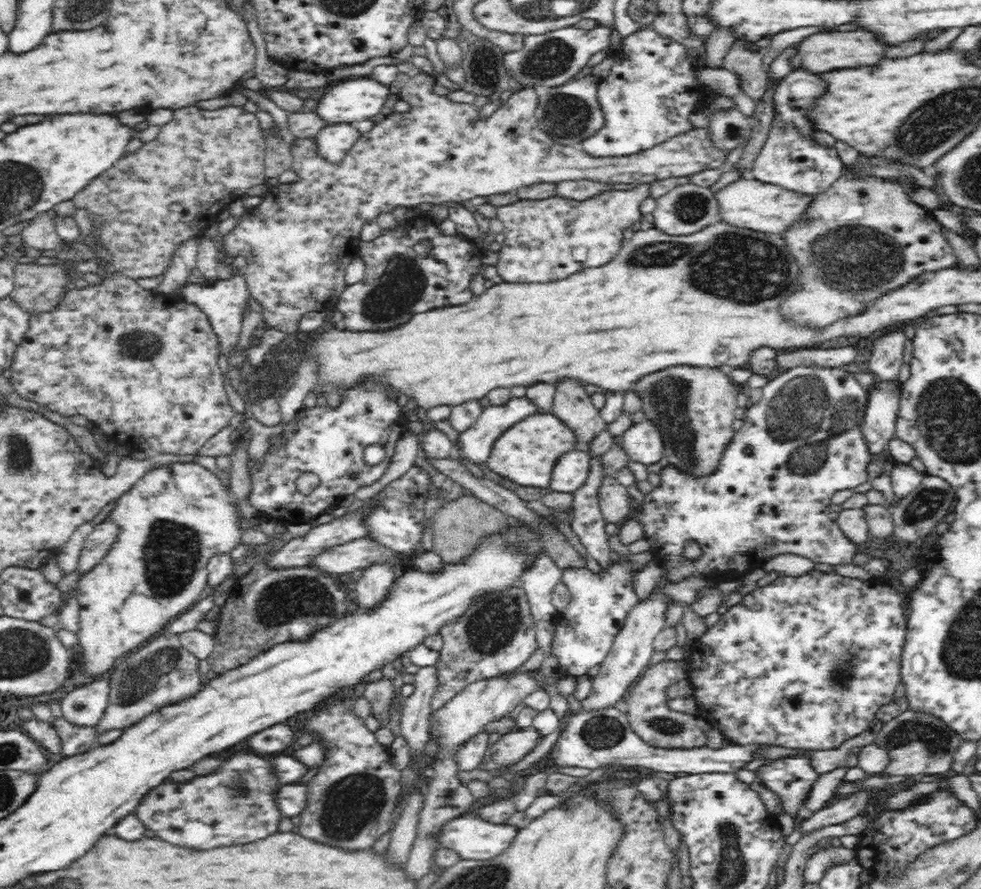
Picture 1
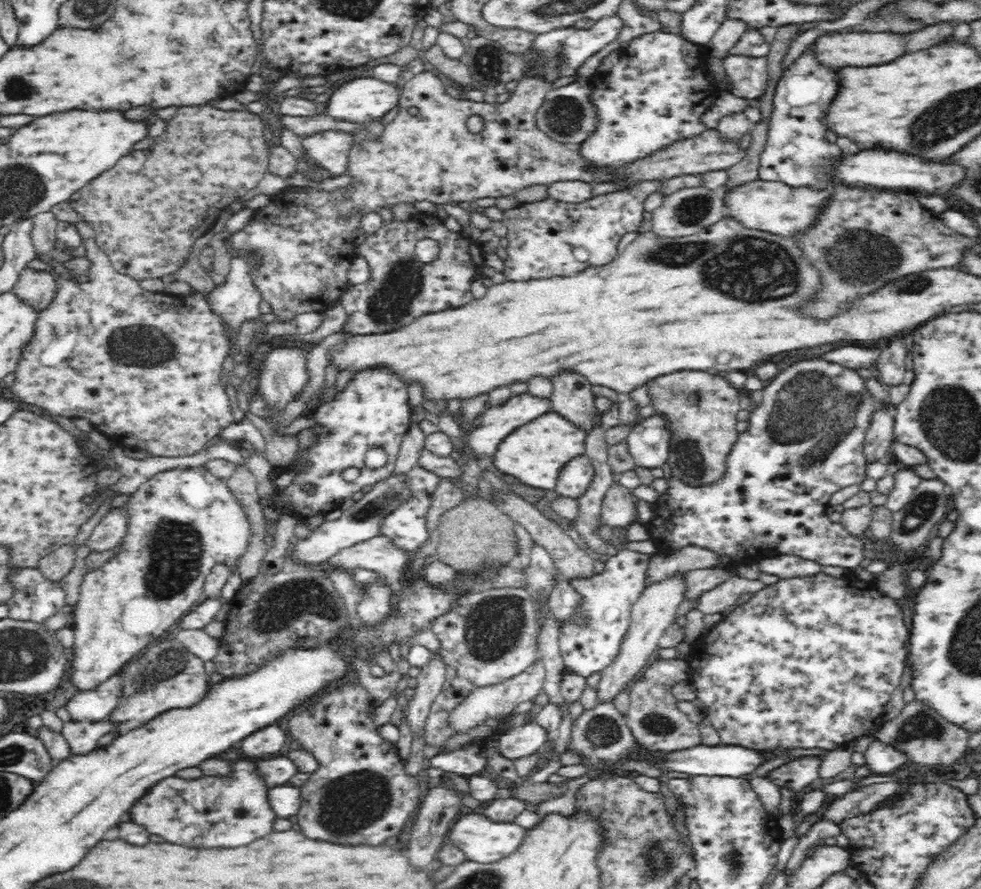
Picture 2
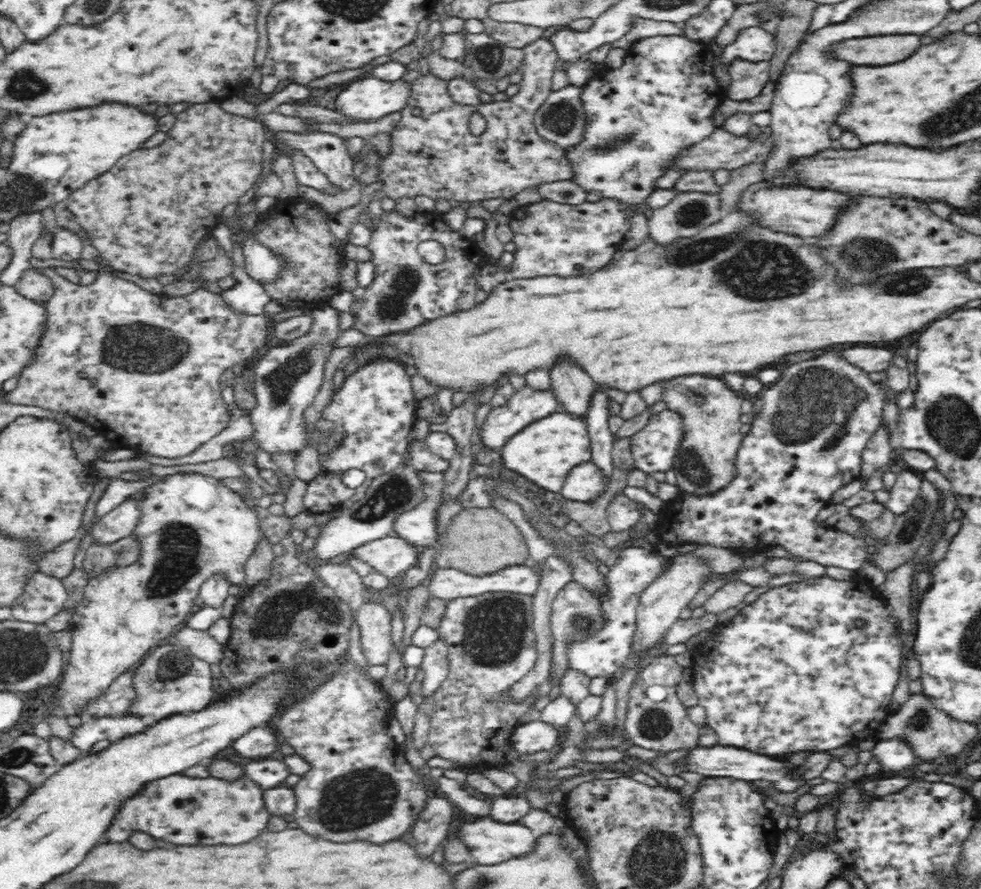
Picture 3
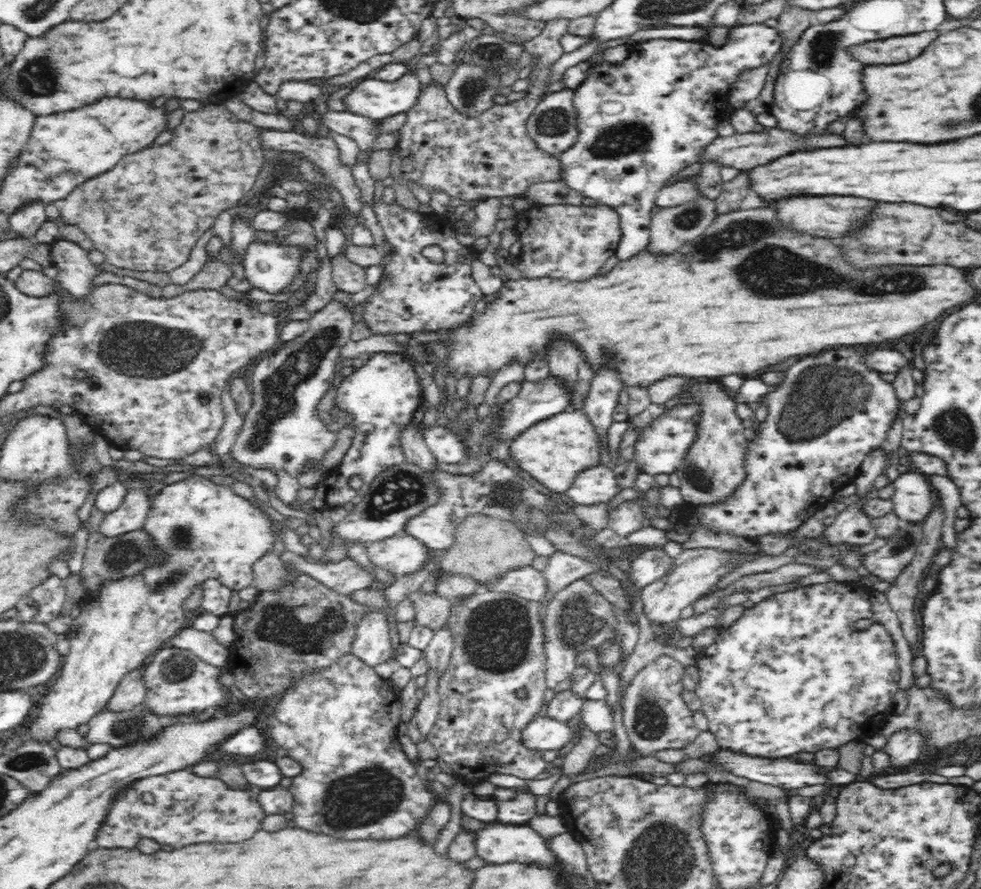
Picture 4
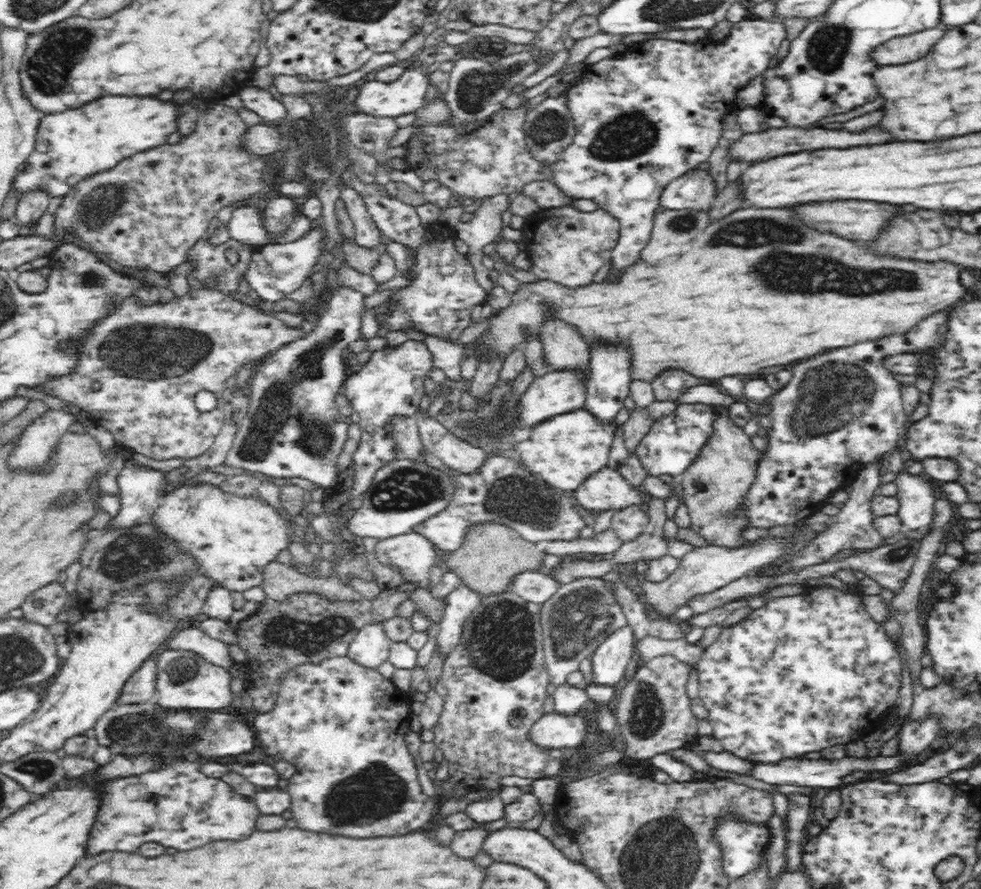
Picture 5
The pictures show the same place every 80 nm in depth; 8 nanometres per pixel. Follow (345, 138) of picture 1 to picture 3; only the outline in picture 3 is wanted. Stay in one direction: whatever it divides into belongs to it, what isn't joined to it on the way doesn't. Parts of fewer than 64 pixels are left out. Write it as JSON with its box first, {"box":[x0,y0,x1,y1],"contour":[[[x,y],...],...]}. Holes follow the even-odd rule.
{"box":[272,132,355,192],"contour":[[[277,132],[272,136],[278,146],[288,146],[292,150],[300,150],[304,156],[325,174],[334,186],[348,192],[354,186],[352,169],[355,161],[346,144],[344,137],[323,132]]]}

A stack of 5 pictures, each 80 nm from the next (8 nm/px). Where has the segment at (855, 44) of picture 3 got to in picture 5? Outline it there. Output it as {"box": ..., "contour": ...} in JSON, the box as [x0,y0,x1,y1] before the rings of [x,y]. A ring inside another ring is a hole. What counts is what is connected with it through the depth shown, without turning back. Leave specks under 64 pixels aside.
{"box":[875,25,946,66],"contour":[[[940,25],[932,30],[888,40],[884,46],[875,48],[876,62],[880,62],[884,66],[892,66],[892,64],[908,64],[912,60],[920,60],[930,54],[930,50],[938,44],[938,40],[944,34],[946,34],[946,30],[942,30],[942,25]]]}

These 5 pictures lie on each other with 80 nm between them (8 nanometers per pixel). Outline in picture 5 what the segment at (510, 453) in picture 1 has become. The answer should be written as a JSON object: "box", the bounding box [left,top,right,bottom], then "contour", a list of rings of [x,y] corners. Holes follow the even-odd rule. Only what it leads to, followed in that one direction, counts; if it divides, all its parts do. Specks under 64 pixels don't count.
{"box":[518,408,620,492],"contour":[[[584,408],[550,417],[531,430],[530,438],[518,444],[518,452],[526,468],[538,473],[554,489],[575,492],[590,476],[608,467],[620,425],[615,420],[600,420]]]}

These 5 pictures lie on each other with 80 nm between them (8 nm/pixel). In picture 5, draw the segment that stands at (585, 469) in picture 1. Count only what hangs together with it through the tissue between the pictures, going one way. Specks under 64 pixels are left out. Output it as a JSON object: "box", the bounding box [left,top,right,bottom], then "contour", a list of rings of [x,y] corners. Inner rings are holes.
{"box":[575,466,649,512],"contour":[[[609,466],[590,476],[575,492],[576,499],[590,512],[623,511],[624,508],[646,507],[649,495],[626,482],[620,472]]]}

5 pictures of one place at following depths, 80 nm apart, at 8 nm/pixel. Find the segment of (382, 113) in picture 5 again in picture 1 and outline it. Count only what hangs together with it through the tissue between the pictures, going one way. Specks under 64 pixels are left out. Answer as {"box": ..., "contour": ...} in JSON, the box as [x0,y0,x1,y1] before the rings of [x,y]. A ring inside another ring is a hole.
{"box":[315,76,390,124],"contour":[[[372,76],[348,78],[318,99],[315,112],[330,124],[362,122],[380,114],[390,94],[390,87]]]}

